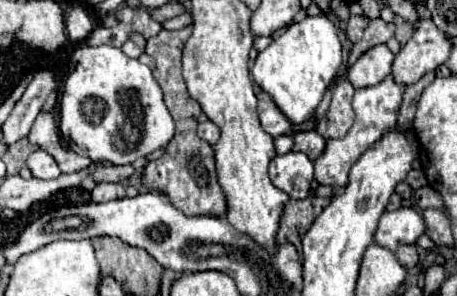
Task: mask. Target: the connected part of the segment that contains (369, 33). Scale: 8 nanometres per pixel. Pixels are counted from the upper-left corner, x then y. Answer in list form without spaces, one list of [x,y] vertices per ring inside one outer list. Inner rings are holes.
[[[372,19],[368,29],[364,31],[364,37],[354,43],[350,55],[348,55],[348,67],[358,61],[358,57],[368,51],[370,47],[376,47],[380,43],[386,43],[390,37],[394,37],[394,23],[384,23],[382,19]]]

